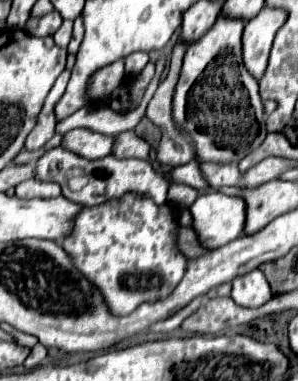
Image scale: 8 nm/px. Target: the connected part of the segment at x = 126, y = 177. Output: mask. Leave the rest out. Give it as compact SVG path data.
M53 147L45 151L45 155L35 163L35 179L39 181L55 181L63 189L63 197L69 201L75 201L79 205L97 205L111 197L121 197L125 191L137 191L147 193L153 197L155 203L167 201L167 189L171 183L183 183L195 189L209 189L203 171L199 169L199 161L193 159L185 165L173 167L171 171L157 171L151 167L149 161L143 159L117 159L117 157L103 157L103 159L85 159L77 153L67 153L63 147Z

